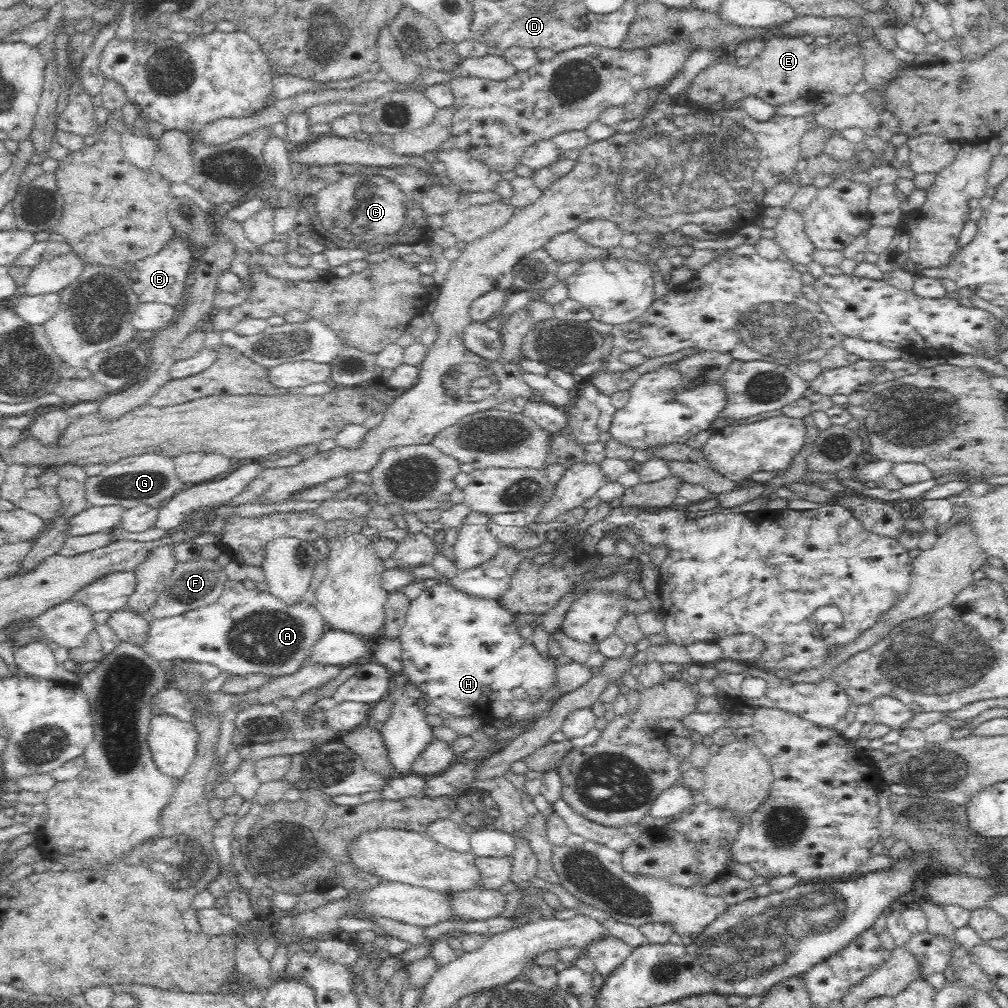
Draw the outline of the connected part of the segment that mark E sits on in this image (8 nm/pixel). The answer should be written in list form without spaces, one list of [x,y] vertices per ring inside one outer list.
[[[772,37],[765,39],[765,44],[764,52],[754,57],[749,65],[716,62],[699,72],[686,88],[693,108],[720,111],[736,107],[739,101],[749,96],[780,108],[806,98],[812,91],[831,92],[837,98],[845,96],[852,93],[854,84],[862,80],[864,59],[861,48],[856,44],[830,44],[820,48],[814,43],[804,44],[800,37]]]

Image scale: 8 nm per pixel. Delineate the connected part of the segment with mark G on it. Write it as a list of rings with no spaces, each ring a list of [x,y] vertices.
[[[145,453],[109,463],[106,470],[99,471],[95,476],[87,479],[85,490],[88,505],[115,504],[124,508],[134,504],[146,504],[150,507],[156,507],[158,503],[163,505],[190,486],[178,479],[175,464],[175,458],[166,457],[161,453]]]

